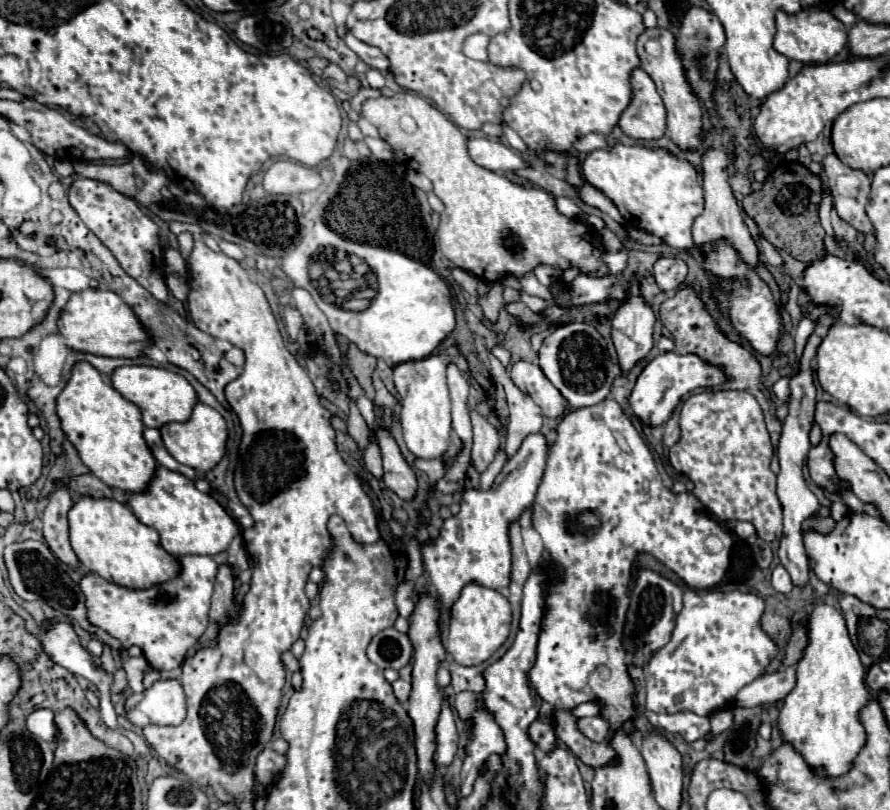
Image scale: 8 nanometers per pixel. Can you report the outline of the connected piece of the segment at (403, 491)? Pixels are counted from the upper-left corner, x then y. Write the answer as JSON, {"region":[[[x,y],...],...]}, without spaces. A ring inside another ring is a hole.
{"region":[[[378,427],[372,431],[380,447],[380,455],[384,461],[384,483],[402,499],[412,499],[416,493],[416,475],[412,467],[406,463],[396,439],[386,427]]]}

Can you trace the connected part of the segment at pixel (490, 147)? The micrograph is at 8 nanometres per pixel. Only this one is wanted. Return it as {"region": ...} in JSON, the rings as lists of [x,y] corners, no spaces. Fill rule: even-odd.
{"region":[[[486,137],[468,139],[468,153],[480,167],[486,167],[498,173],[526,167],[526,161],[516,151]]]}

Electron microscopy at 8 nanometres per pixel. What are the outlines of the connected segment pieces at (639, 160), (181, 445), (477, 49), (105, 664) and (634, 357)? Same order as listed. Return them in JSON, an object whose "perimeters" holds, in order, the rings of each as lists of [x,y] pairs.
{"perimeters":[[[[616,145],[614,149],[590,151],[582,163],[582,175],[590,185],[600,189],[606,197],[610,197],[614,201],[614,205],[618,207],[620,215],[626,219],[628,225],[634,225],[638,229],[652,233],[652,235],[658,235],[668,245],[678,247],[678,249],[694,249],[696,247],[692,241],[692,223],[702,213],[704,197],[702,197],[702,185],[698,183],[696,169],[688,161],[680,161],[664,149],[648,151],[644,147]]],[[[204,403],[194,405],[194,411],[188,421],[166,423],[160,429],[160,433],[162,433],[164,447],[178,463],[188,465],[192,469],[200,469],[200,471],[210,471],[222,459],[224,449],[226,449],[226,439],[228,439],[228,429],[226,429],[224,417],[216,409],[212,409]]],[[[482,33],[468,37],[464,41],[464,55],[470,59],[476,59],[476,61],[488,61],[488,51],[486,51],[488,41],[490,41],[490,37],[486,37]]],[[[104,643],[104,653],[100,655],[100,665],[102,665],[102,669],[108,671],[108,673],[114,673],[114,671],[118,669],[118,667],[116,667],[116,661],[114,661],[114,657],[112,657],[112,649],[110,649],[108,643]]],[[[632,285],[630,293],[632,295],[616,311],[612,319],[612,341],[624,377],[654,347],[654,339],[652,339],[654,313],[646,305],[646,301],[638,295],[638,285]]]]}

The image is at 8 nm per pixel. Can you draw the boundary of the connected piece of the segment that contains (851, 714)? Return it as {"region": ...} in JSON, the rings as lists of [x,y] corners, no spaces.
{"region":[[[816,603],[812,607],[810,619],[808,619],[808,629],[810,629],[808,647],[804,651],[804,657],[796,665],[798,681],[796,681],[796,687],[792,689],[792,693],[784,699],[784,707],[778,717],[778,729],[782,733],[782,739],[786,743],[790,743],[804,757],[804,761],[808,765],[812,765],[812,769],[818,775],[840,777],[852,769],[856,755],[860,753],[860,749],[866,745],[866,739],[868,739],[864,725],[860,721],[860,711],[870,701],[870,693],[864,685],[866,667],[862,665],[858,651],[854,649],[854,645],[848,637],[844,617],[836,607],[832,607],[828,603]]]}

